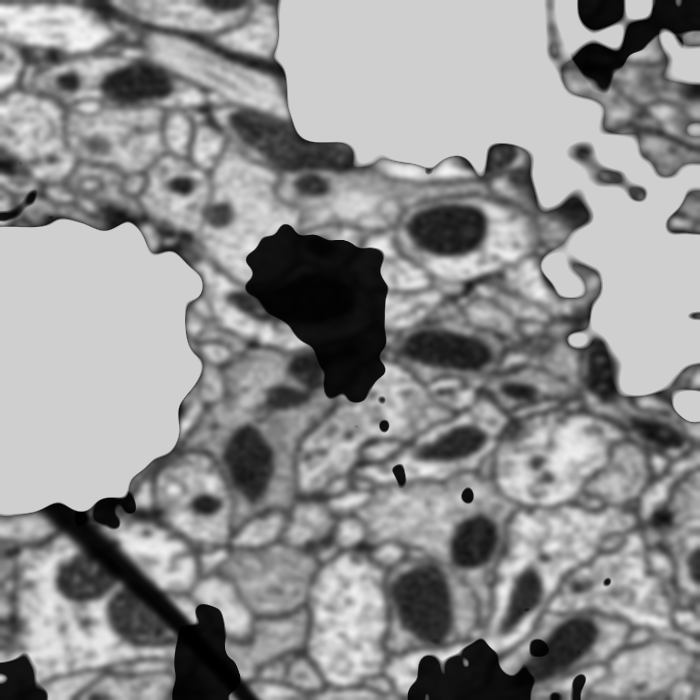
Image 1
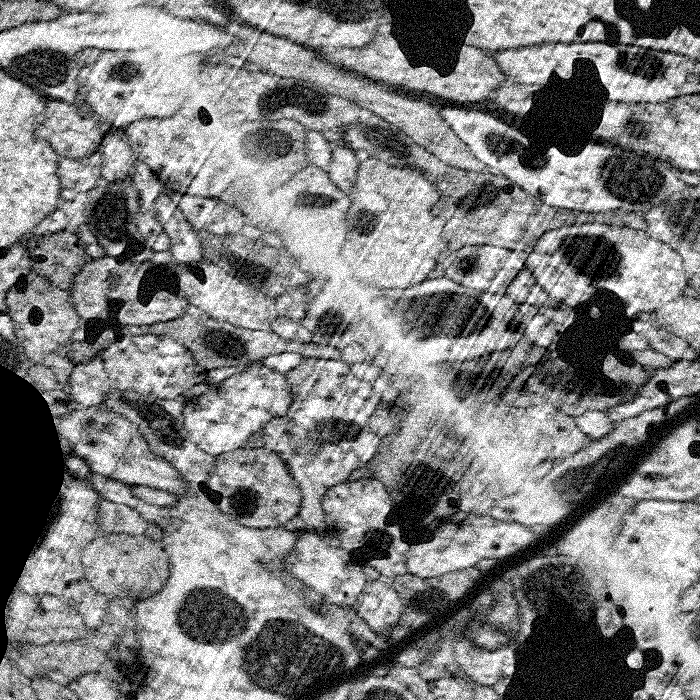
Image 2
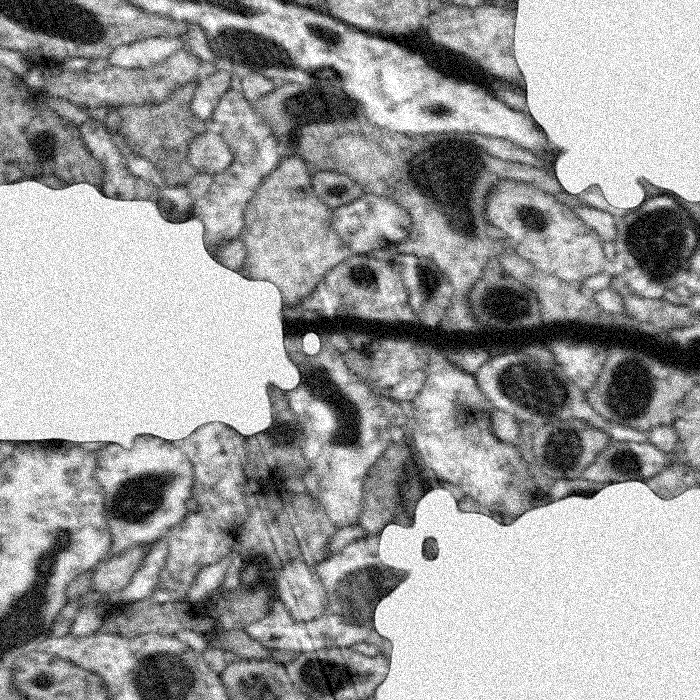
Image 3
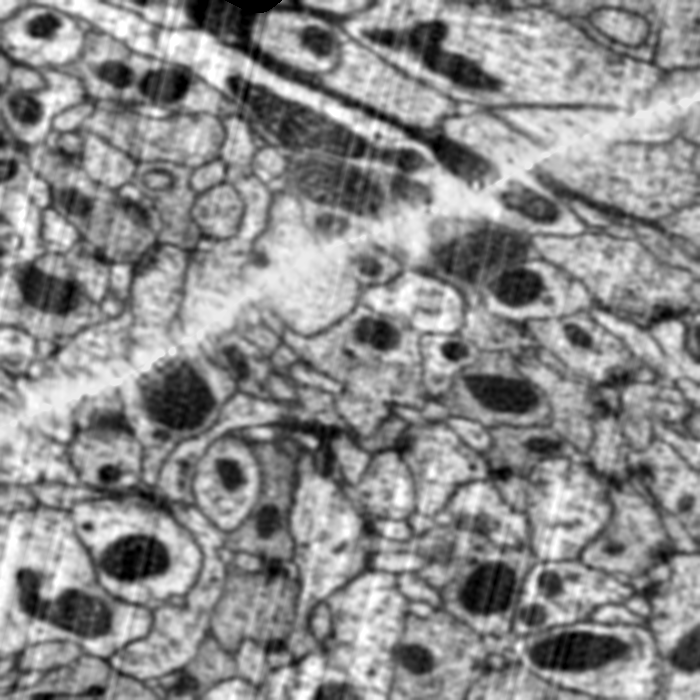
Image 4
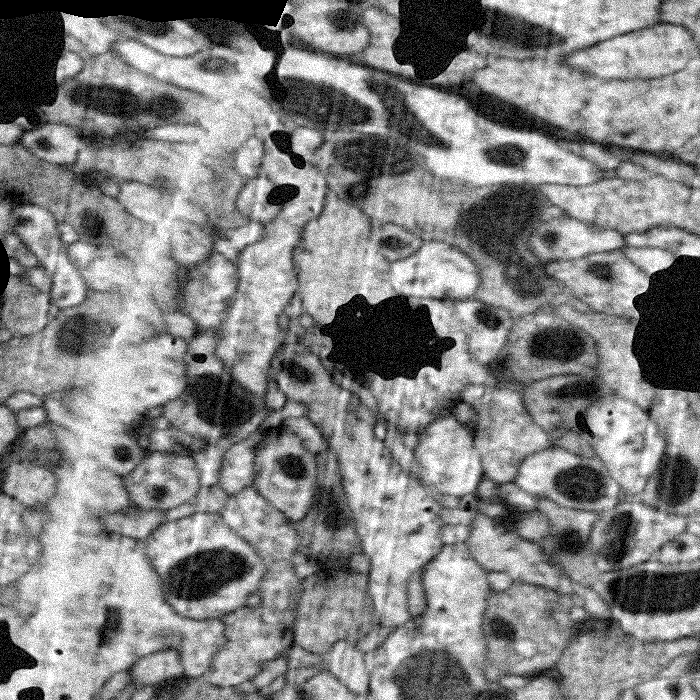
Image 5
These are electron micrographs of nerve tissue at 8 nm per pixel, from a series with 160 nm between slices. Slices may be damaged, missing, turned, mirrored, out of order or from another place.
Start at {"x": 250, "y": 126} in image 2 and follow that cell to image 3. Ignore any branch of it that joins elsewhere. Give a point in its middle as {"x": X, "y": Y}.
{"x": 115, "y": 85}

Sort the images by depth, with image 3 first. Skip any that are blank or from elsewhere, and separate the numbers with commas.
3, 5, 4, 1, 2

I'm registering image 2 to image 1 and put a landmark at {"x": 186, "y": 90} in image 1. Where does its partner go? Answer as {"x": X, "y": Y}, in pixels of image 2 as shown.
{"x": 328, "y": 108}

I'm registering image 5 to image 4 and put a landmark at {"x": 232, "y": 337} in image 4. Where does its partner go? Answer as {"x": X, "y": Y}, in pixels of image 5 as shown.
{"x": 275, "y": 336}

